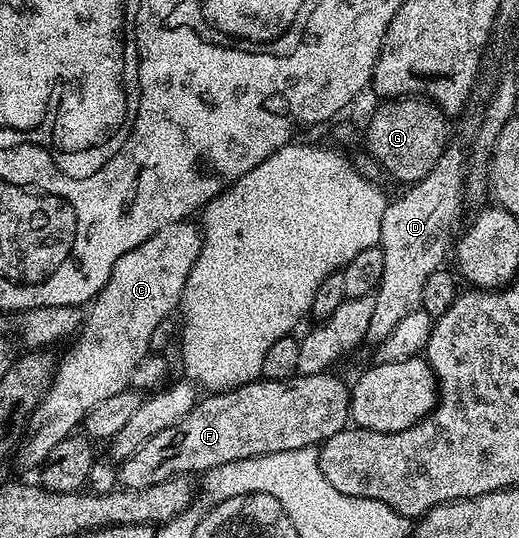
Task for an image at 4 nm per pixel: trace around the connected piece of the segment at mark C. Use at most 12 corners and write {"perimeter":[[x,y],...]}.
{"perimeter":[[195,221],[117,261],[17,448],[38,468],[131,387],[201,253]]}

